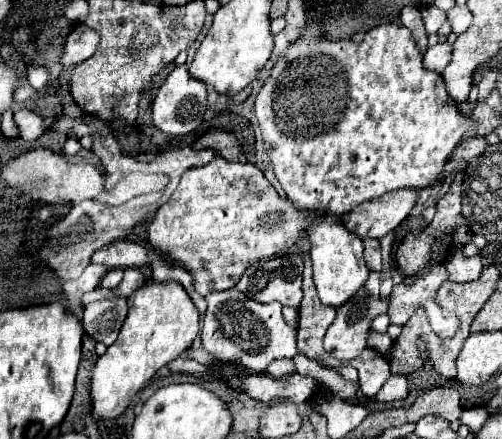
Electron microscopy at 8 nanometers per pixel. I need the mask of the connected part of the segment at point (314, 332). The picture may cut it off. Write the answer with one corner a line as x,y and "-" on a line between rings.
298,251
302,261
304,261
304,299
302,305
298,307
300,319
298,319
298,349
302,353
306,353
308,357
322,357
326,363
330,363
330,367
342,367
346,363
336,361
330,355
326,355
324,347
322,347
322,339
324,333
328,329
328,325
332,325
334,317
336,317
336,309
322,305
318,301
314,283
312,283
312,263
310,263
310,255
306,251

